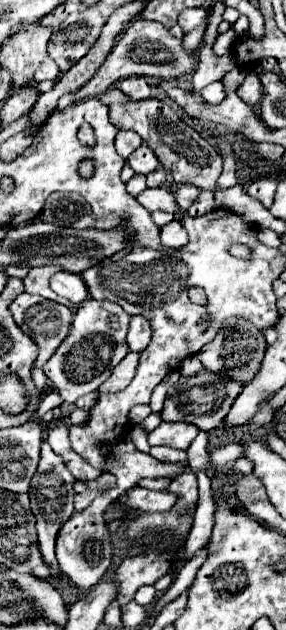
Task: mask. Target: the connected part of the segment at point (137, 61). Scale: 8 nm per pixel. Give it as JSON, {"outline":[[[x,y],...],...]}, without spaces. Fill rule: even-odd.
{"outline":[[[134,18],[128,28],[118,36],[116,46],[112,48],[112,52],[108,54],[106,62],[100,66],[100,70],[94,74],[94,78],[90,82],[86,82],[80,90],[72,92],[72,94],[64,94],[58,100],[58,108],[64,110],[76,102],[88,100],[88,98],[100,98],[100,94],[104,94],[112,84],[116,84],[120,78],[128,78],[128,76],[158,76],[158,78],[176,78],[180,74],[186,74],[190,70],[196,70],[198,60],[194,54],[188,54],[182,50],[182,42],[178,38],[174,38],[160,22],[150,22],[144,18]]]}

